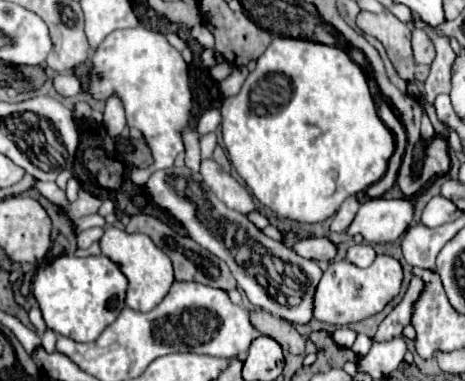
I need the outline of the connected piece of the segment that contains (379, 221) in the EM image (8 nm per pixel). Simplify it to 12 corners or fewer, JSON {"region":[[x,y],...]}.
{"region":[[406,198],[366,200],[346,232],[394,242],[412,222]]}

